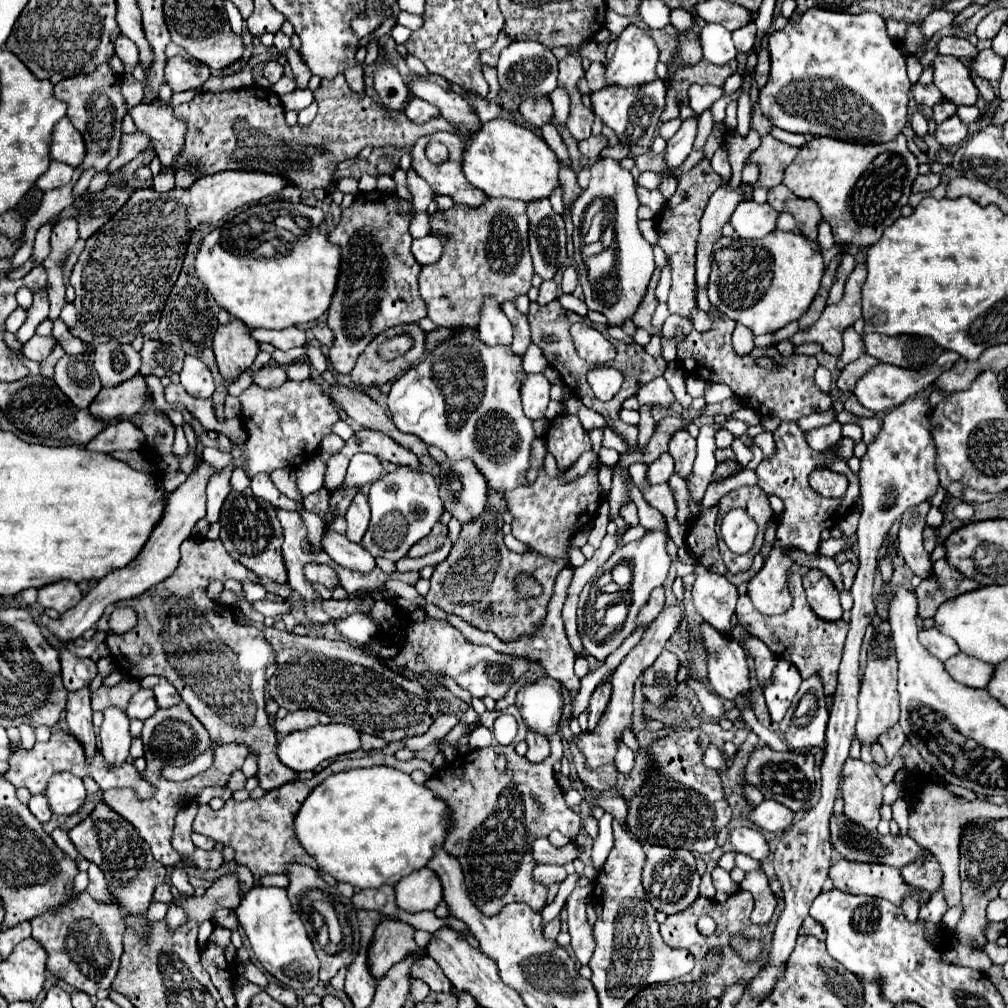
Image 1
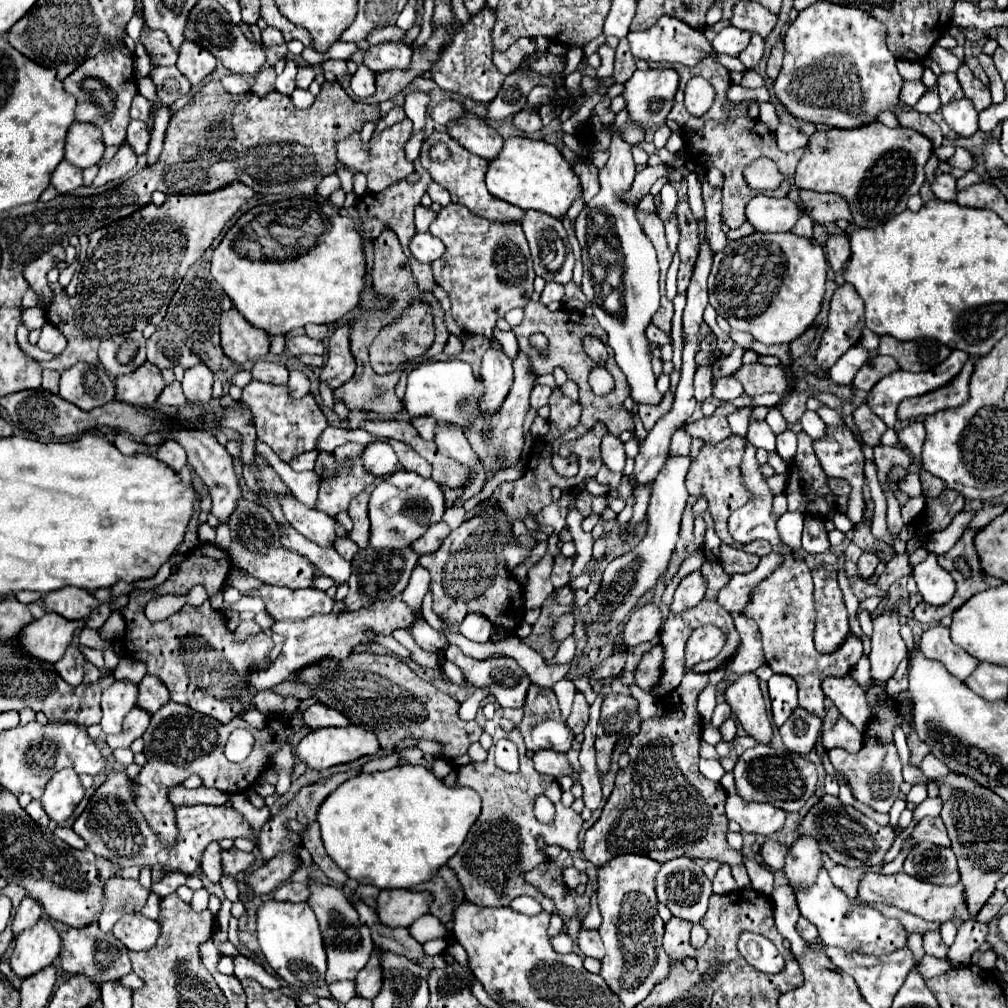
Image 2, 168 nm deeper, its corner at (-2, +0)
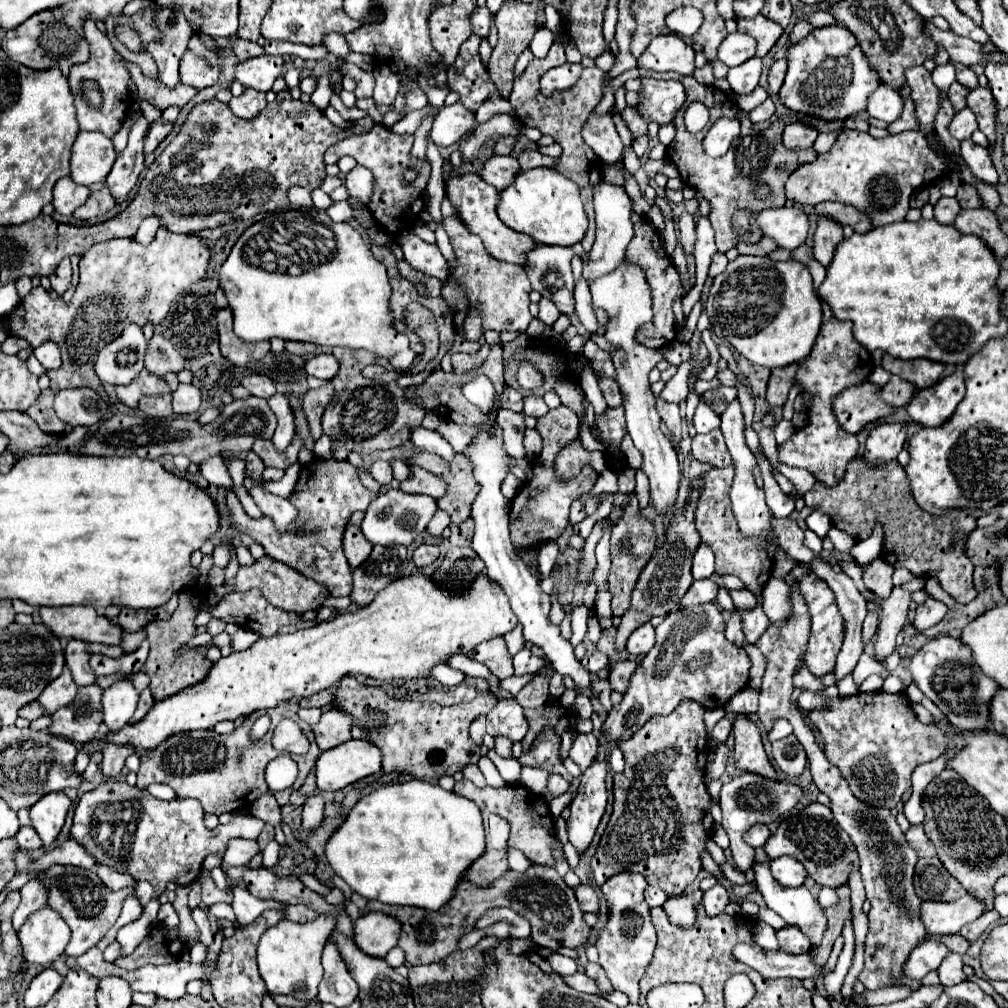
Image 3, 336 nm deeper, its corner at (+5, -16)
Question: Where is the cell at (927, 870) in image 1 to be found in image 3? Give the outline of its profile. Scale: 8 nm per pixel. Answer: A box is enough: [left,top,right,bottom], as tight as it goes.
[914,858,966,902]

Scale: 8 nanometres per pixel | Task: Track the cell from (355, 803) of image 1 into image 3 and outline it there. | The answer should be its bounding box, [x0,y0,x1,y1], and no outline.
[326,778,484,910]

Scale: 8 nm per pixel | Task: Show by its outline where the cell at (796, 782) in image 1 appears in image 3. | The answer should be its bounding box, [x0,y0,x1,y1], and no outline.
[720,772,802,874]

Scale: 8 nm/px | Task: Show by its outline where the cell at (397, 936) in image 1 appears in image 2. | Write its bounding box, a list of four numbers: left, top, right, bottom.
[355,948,383,998]

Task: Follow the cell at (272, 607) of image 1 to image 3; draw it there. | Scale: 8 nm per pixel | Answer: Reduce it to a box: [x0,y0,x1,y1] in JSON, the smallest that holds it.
[210,588,300,636]

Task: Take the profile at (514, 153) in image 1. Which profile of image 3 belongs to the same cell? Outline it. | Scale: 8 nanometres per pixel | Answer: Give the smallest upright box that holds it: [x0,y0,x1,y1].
[498,168,588,246]

